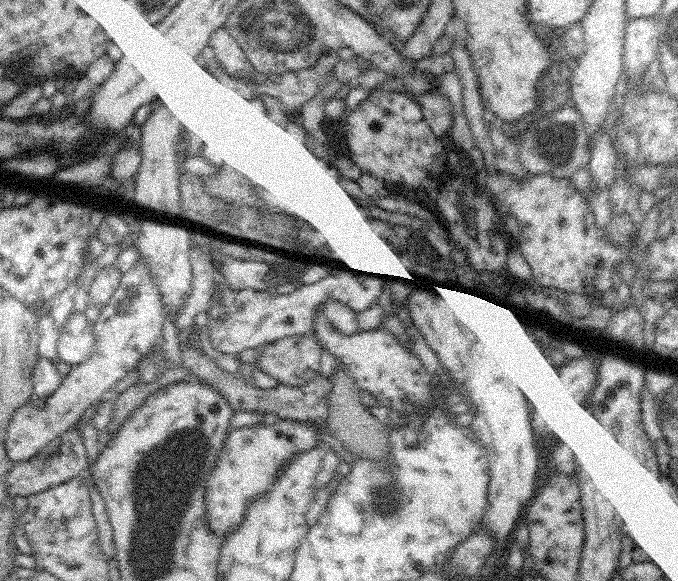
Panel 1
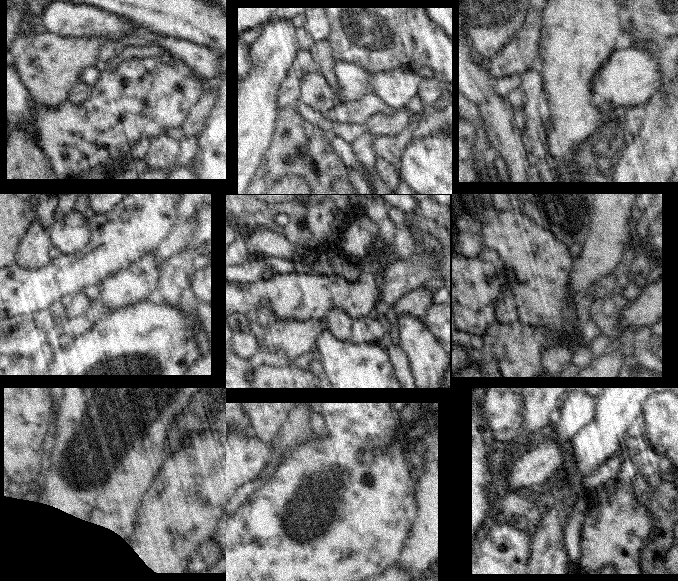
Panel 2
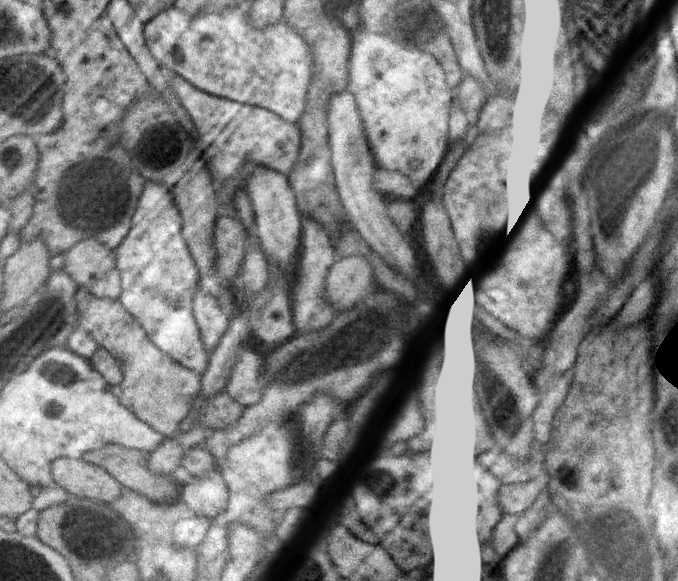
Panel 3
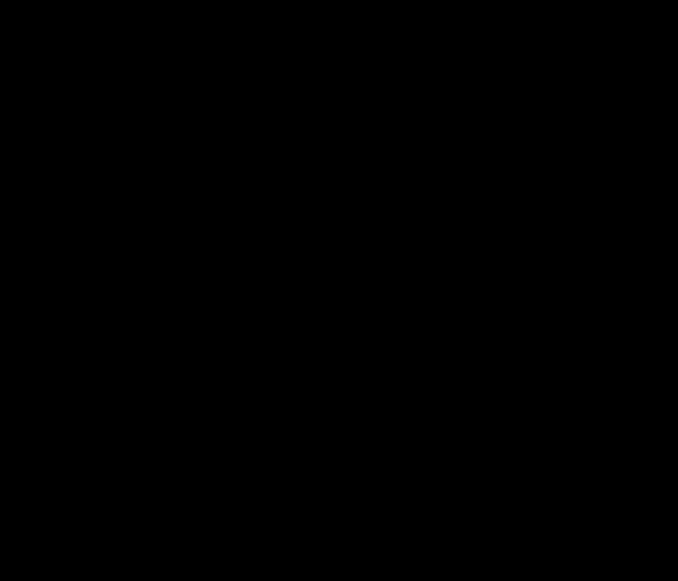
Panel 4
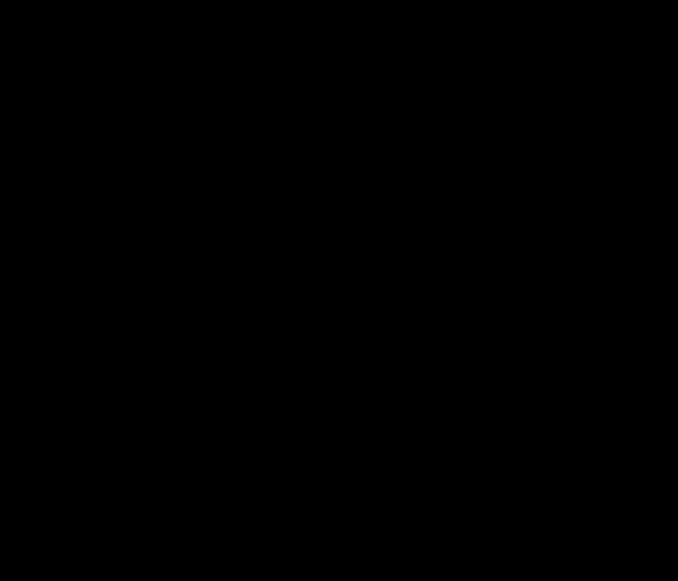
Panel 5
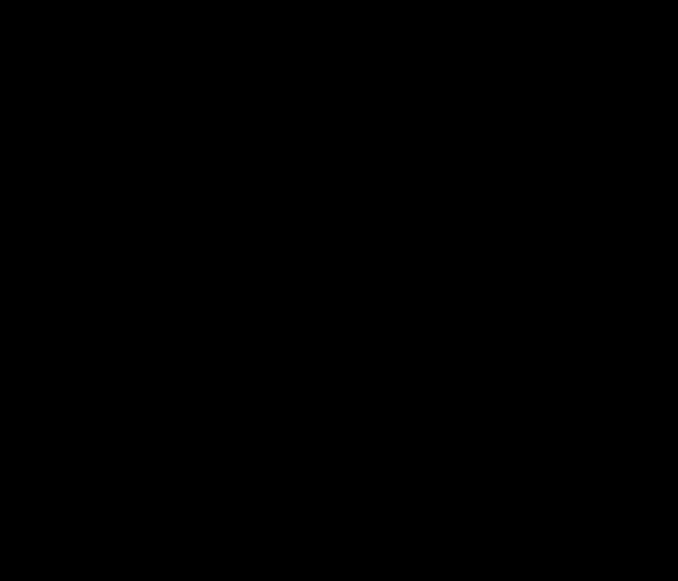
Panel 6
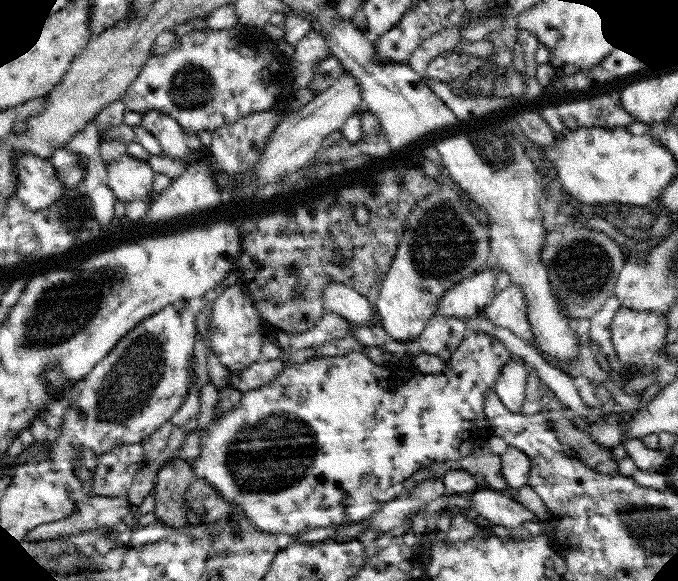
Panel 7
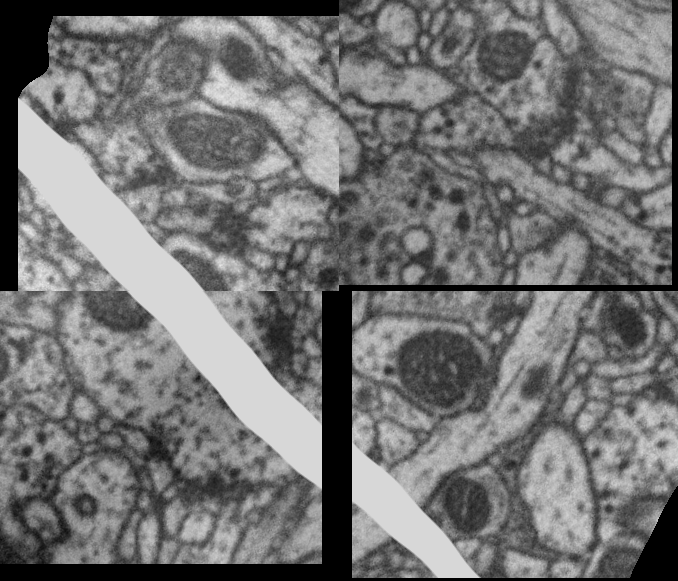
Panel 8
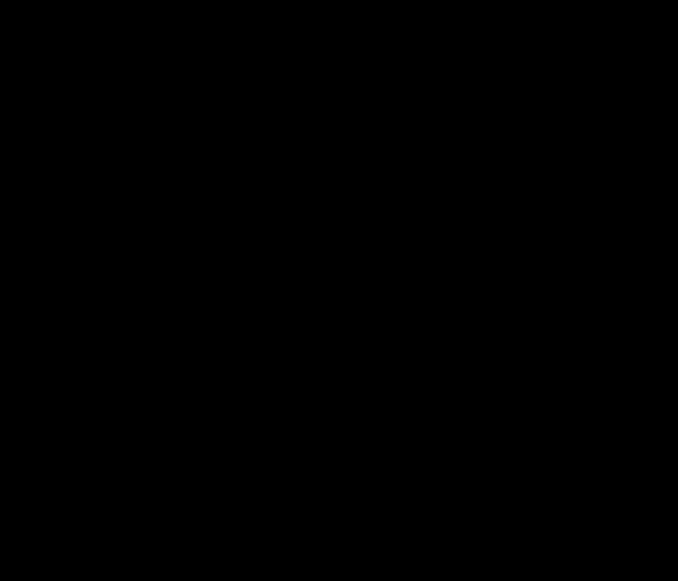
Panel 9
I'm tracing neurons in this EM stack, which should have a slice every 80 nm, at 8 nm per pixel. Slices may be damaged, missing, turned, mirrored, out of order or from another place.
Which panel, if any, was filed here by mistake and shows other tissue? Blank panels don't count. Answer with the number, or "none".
3

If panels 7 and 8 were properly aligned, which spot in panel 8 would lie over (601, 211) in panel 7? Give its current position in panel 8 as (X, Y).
(515, 506)

